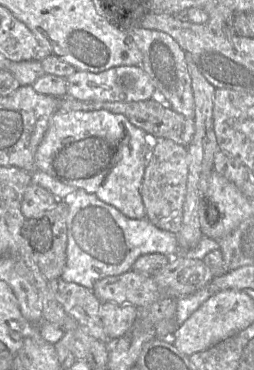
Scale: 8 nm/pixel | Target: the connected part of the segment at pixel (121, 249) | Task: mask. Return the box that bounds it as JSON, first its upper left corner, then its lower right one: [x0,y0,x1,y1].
[61,189,219,290]

